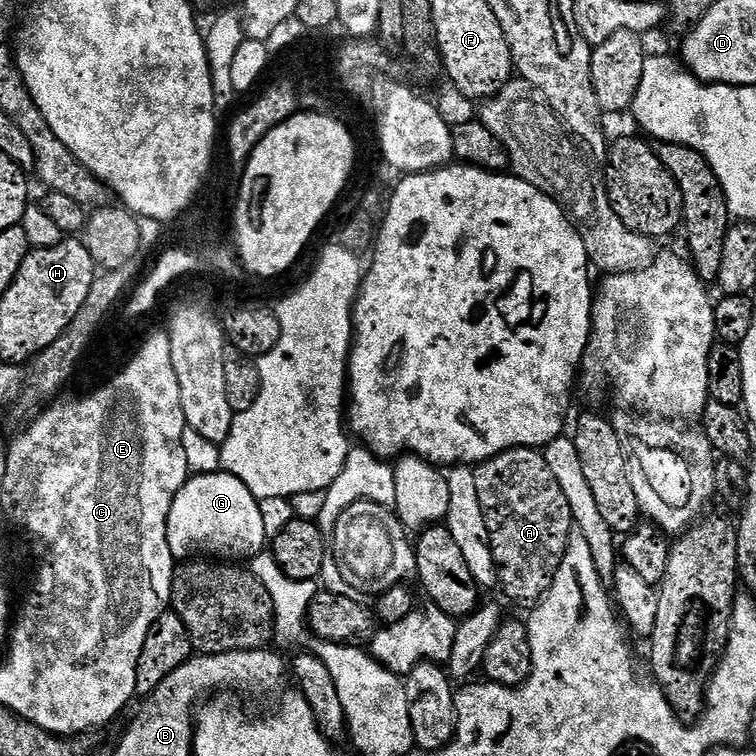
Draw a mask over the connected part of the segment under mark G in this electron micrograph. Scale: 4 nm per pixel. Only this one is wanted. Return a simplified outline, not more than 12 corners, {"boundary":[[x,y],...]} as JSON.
{"boundary":[[229,472],[193,475],[170,506],[173,557],[265,551],[261,501]]}

